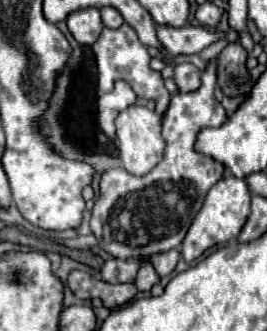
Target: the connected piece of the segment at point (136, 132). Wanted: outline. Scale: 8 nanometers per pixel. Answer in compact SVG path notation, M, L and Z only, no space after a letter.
M132 105L118 115L116 129L118 129L116 133L118 133L118 149L120 149L122 167L128 173L132 173L136 177L142 177L164 157L166 143L160 135L162 117L156 111L150 111L148 107L142 107L142 105Z

